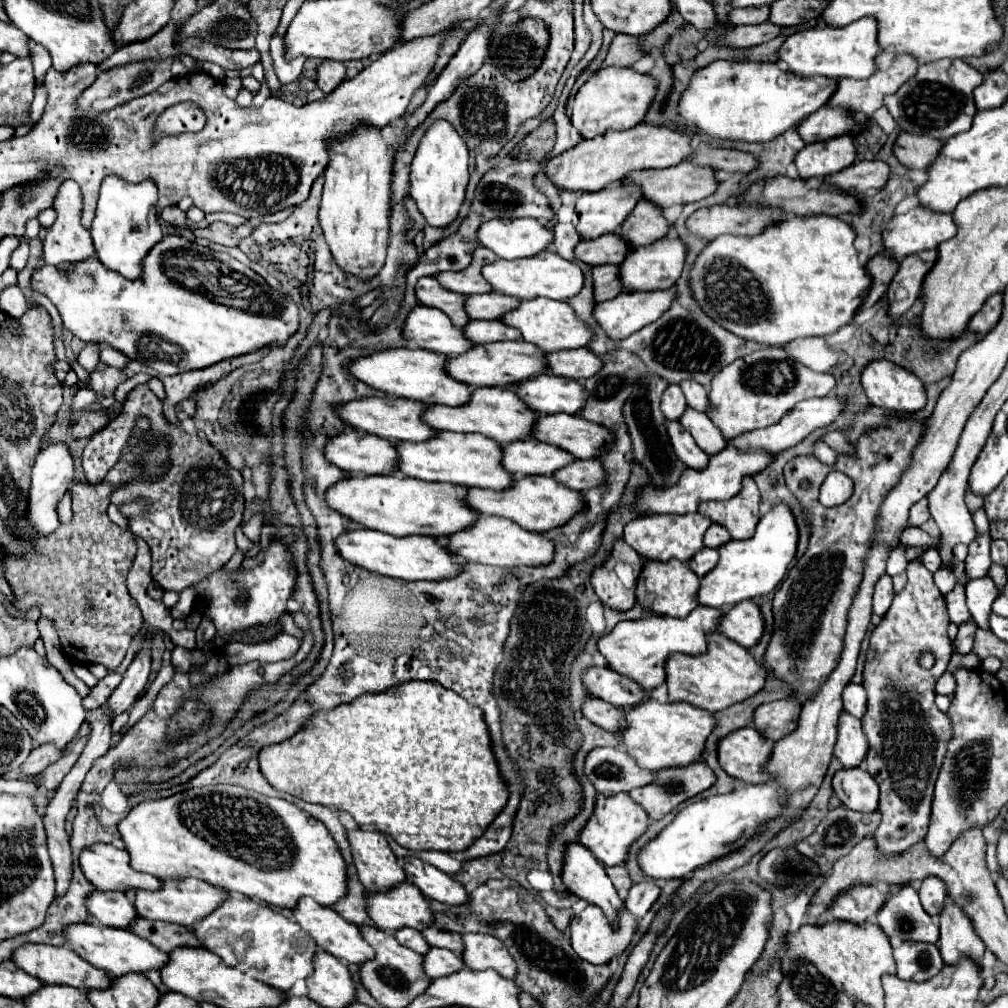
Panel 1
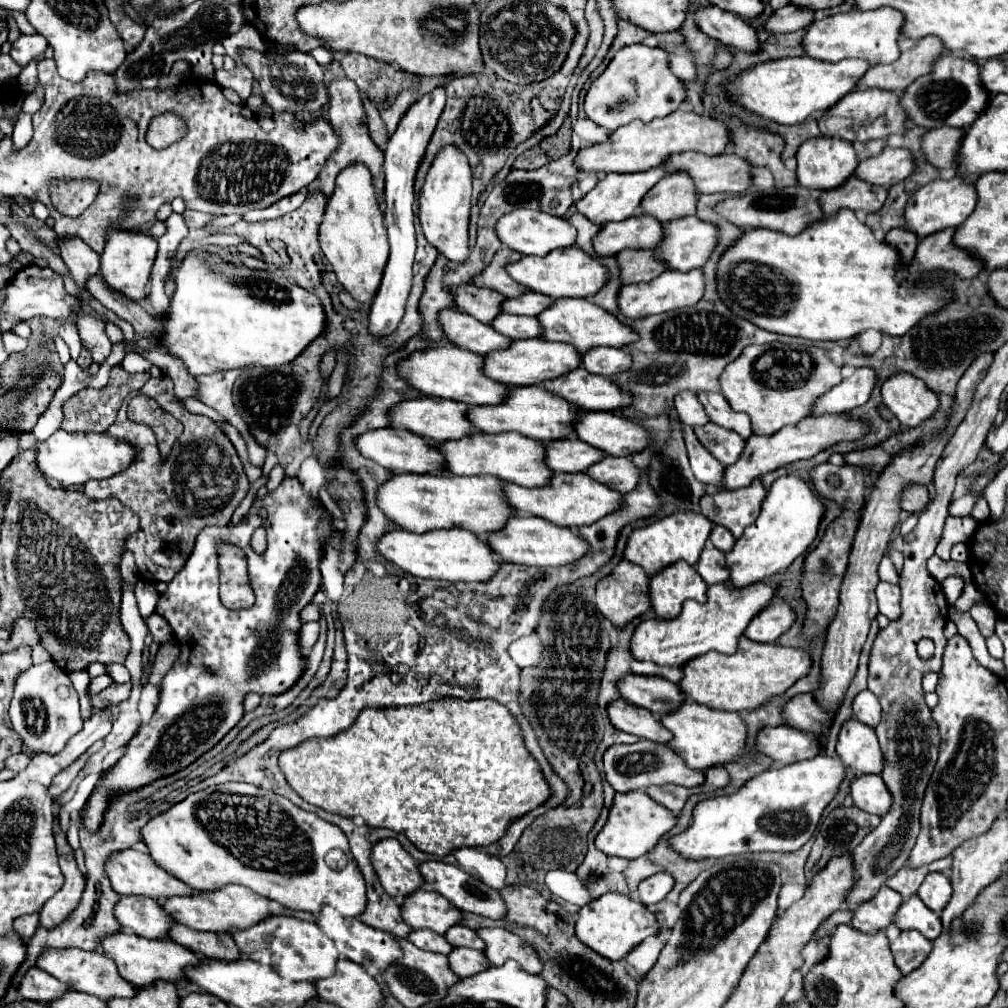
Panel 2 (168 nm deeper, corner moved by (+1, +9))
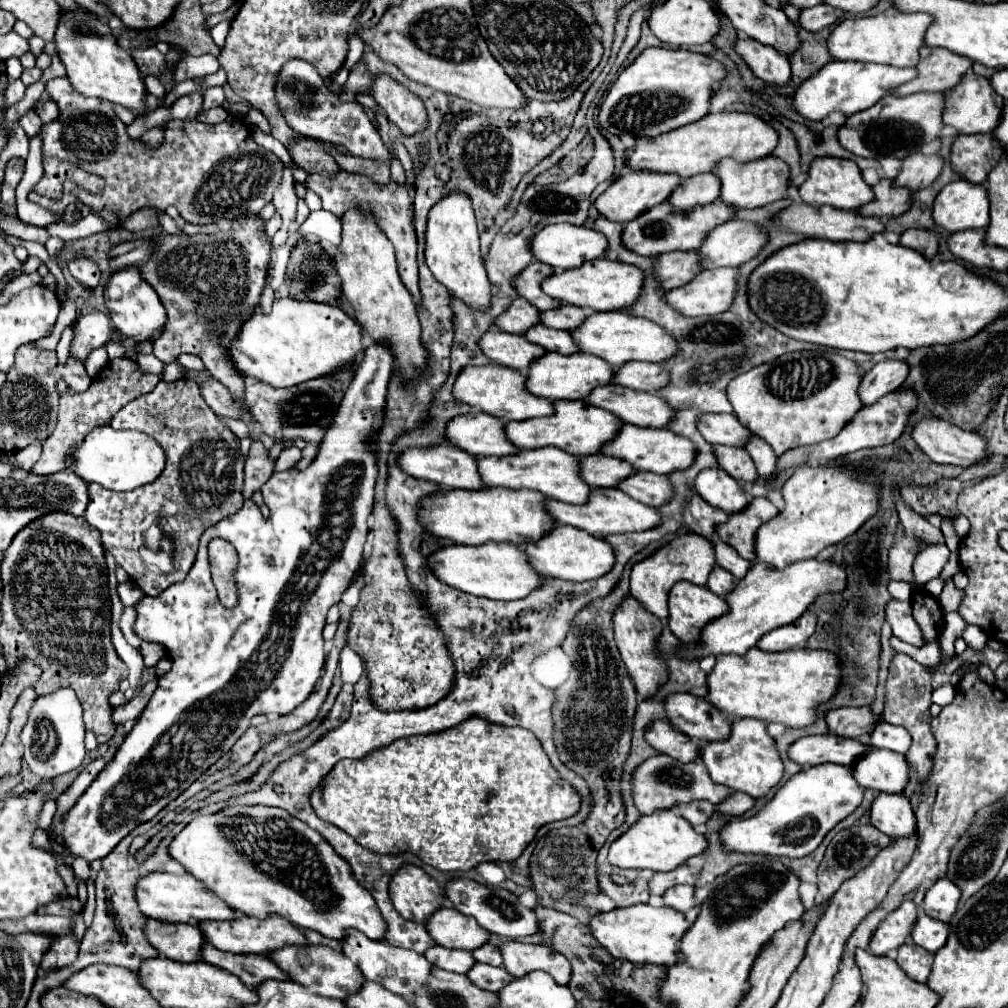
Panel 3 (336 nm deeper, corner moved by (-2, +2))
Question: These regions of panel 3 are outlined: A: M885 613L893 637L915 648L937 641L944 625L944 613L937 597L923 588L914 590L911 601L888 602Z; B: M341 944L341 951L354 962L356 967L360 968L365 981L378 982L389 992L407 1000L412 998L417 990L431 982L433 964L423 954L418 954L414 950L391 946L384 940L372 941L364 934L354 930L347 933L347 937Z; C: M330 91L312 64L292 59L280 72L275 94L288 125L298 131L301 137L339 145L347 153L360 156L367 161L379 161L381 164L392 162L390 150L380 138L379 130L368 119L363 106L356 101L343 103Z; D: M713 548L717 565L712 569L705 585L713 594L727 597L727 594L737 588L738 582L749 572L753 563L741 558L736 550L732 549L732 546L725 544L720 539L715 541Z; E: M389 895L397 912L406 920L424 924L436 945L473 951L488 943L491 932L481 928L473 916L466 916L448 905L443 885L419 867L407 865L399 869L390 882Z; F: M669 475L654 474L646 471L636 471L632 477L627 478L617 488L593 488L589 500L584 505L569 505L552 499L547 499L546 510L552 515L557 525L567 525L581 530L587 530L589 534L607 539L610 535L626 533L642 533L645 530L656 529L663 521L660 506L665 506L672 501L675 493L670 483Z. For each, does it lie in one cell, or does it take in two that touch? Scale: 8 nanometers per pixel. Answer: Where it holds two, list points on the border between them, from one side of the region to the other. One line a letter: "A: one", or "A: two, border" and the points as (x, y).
A: two, border (911, 601), (913, 619), (921, 630), (926, 642)
B: one
C: one
D: two, border (717, 565), (729, 571), (739, 580)
E: two, border (448, 905), (439, 908), (425, 924)
F: two, border (617, 487), (636, 499), (659, 508)

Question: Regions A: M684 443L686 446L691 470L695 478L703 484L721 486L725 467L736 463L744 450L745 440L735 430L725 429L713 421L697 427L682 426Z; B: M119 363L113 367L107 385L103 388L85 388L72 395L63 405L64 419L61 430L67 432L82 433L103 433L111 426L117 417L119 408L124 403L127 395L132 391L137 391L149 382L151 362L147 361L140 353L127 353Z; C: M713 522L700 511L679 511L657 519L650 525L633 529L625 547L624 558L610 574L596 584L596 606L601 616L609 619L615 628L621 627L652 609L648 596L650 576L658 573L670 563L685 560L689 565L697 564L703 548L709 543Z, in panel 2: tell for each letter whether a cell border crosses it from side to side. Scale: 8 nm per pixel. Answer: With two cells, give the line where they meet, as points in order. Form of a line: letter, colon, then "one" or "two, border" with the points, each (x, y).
A: two, border (694, 428), (693, 432), (696, 438), (725, 466)
B: two, border (118, 366), (127, 372), (148, 372)
C: two, border (624, 558), (626, 557), (636, 562), (649, 576)

